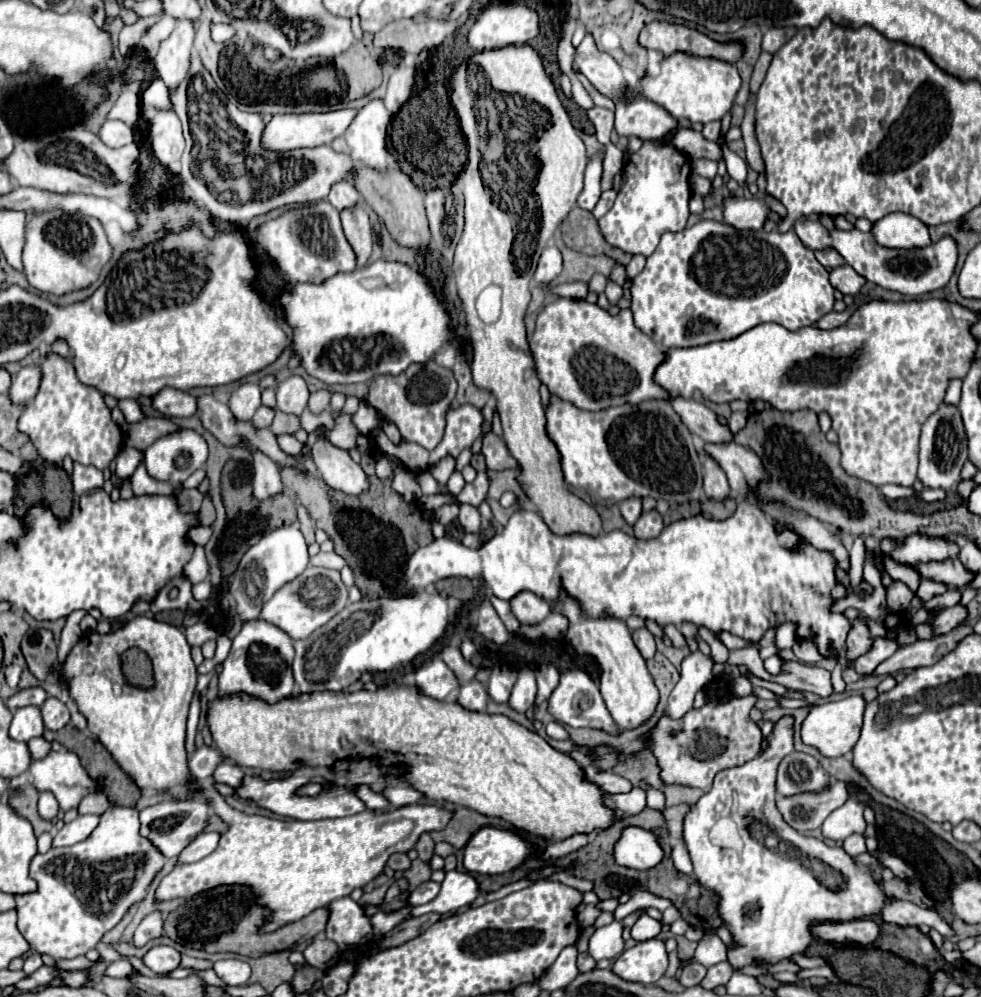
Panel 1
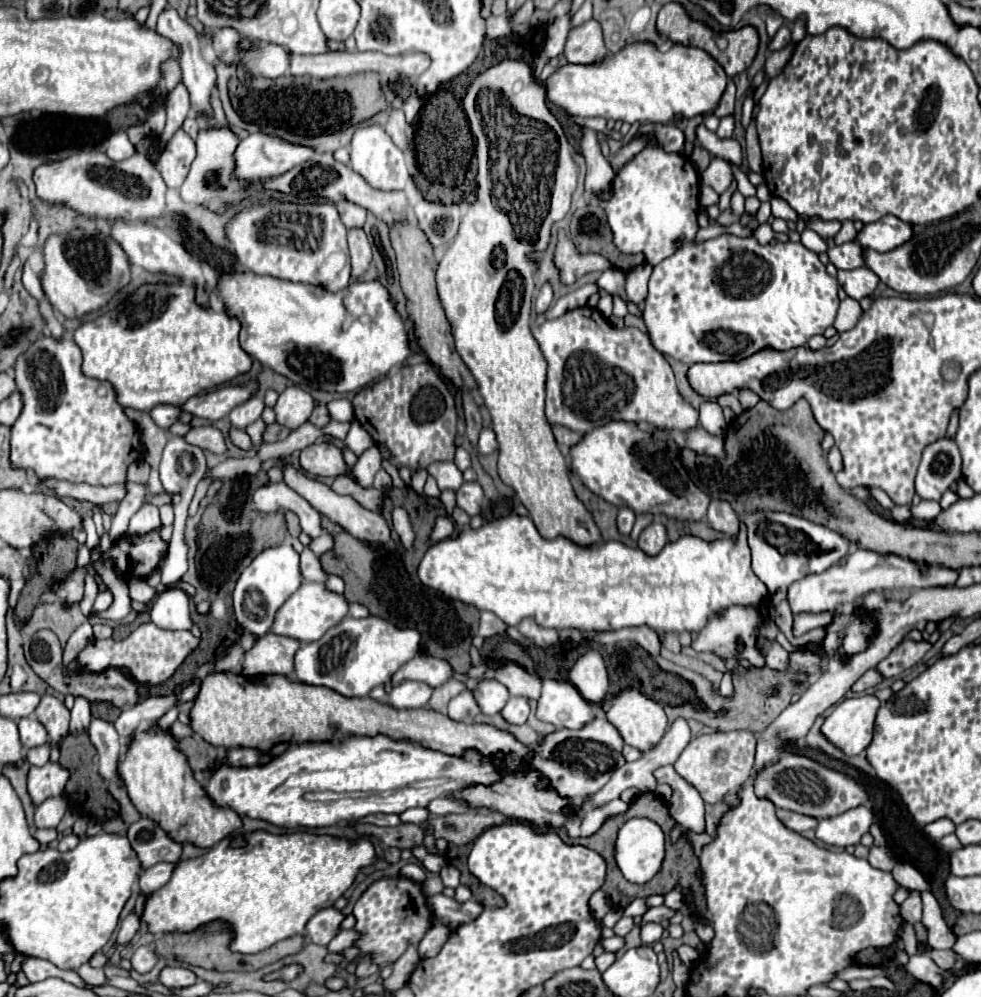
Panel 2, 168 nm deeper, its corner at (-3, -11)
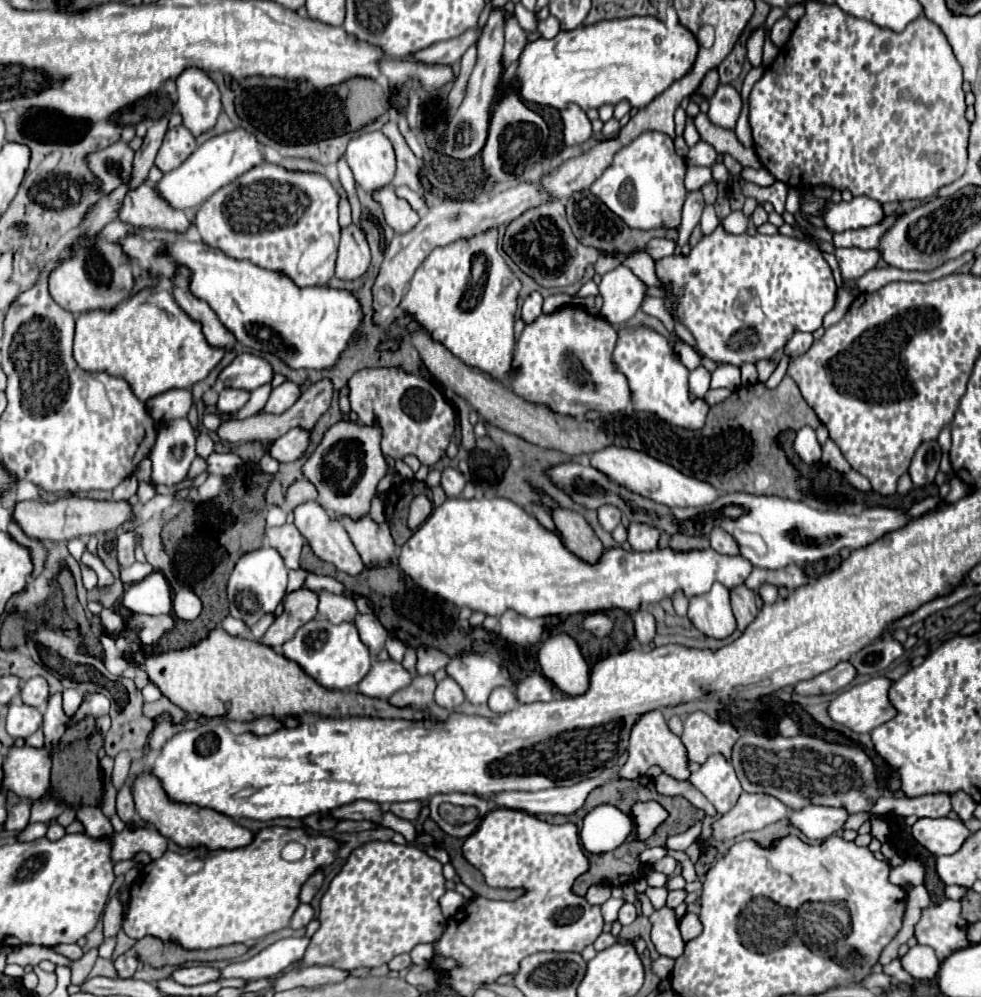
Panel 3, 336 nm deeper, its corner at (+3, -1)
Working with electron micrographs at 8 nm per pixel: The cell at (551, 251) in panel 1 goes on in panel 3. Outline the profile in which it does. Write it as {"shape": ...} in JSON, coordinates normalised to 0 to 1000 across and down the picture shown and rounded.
{"shape":[[[541,294],[535,300],[535,304],[531,308],[531,320],[533,320],[535,326],[543,324],[551,316],[551,306],[554,306],[554,298],[549,294]]]}

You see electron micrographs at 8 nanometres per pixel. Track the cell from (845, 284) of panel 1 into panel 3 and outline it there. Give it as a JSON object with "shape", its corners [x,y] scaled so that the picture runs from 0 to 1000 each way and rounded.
{"shape":[[[855,248],[851,250],[855,270],[861,282],[870,282],[890,270],[898,258],[894,250],[876,250],[876,248]]]}

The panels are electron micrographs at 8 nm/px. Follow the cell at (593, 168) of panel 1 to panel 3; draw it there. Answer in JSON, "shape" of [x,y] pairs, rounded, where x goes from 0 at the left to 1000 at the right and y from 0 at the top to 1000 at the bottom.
{"shape":[[[578,105],[572,111],[574,119],[574,141],[576,145],[592,145],[602,137],[602,121],[596,111],[588,105]]]}

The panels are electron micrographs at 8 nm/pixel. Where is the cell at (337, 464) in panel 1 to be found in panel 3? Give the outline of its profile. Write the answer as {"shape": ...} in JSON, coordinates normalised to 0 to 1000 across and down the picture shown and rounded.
{"shape":[[[295,430],[291,436],[282,438],[276,448],[274,448],[274,456],[278,460],[282,460],[284,464],[295,464],[305,460],[307,456],[311,456],[315,446],[315,434],[311,434],[309,430]]]}

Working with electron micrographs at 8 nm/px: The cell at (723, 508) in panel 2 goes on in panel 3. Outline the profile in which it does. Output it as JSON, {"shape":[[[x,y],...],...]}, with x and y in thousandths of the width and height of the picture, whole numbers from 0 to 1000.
{"shape":[[[727,531],[725,539],[723,539],[723,547],[725,547],[725,551],[729,551],[735,557],[753,557],[751,545],[737,531]]]}

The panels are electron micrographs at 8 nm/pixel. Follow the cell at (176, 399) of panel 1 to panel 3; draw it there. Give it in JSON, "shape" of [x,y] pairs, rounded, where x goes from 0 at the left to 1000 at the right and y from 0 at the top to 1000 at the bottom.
{"shape":[[[244,354],[238,364],[225,372],[223,380],[240,390],[258,392],[270,384],[276,384],[278,376],[278,368],[272,360],[258,354]]]}

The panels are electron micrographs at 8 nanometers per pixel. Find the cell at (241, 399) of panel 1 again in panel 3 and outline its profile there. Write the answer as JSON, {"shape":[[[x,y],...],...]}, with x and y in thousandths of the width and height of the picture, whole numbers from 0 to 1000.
{"shape":[[[229,388],[229,390],[225,390],[225,394],[223,394],[221,410],[227,412],[227,414],[240,414],[240,412],[244,412],[252,402],[254,402],[254,392]]]}

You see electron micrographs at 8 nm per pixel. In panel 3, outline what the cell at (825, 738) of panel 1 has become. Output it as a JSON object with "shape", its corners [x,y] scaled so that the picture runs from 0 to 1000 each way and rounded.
{"shape":[[[896,677],[855,695],[845,707],[847,721],[872,735],[886,735],[908,723],[914,717],[914,711],[906,703],[908,685],[908,681]]]}

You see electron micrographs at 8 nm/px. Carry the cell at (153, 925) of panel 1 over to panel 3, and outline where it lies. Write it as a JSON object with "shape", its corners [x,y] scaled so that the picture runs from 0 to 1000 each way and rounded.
{"shape":[[[131,954],[131,956],[127,956],[127,958],[123,958],[123,960],[119,962],[117,972],[119,972],[119,978],[121,978],[121,980],[131,982],[131,980],[136,980],[140,968],[142,968],[140,960],[136,960],[136,954]]]}

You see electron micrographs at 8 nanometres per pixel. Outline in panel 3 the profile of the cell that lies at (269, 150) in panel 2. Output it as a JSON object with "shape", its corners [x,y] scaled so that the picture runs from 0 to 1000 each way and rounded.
{"shape":[[[242,127],[227,135],[215,137],[205,147],[201,147],[187,165],[164,178],[160,192],[176,210],[201,210],[201,206],[213,200],[225,186],[233,186],[233,182],[240,182],[240,178],[254,172],[258,165],[264,165],[266,161],[268,155],[262,139],[254,131]]]}

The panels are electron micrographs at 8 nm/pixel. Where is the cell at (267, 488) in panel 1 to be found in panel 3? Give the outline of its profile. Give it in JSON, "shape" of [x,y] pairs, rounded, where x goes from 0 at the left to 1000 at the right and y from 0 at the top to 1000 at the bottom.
{"shape":[[[315,503],[311,507],[305,507],[301,513],[301,527],[307,533],[307,537],[313,541],[313,545],[317,547],[319,555],[333,563],[339,565],[346,573],[354,575],[354,577],[368,577],[372,573],[372,565],[368,563],[362,547],[358,545],[352,529],[348,527],[348,523],[339,523],[339,519],[335,519],[335,515],[331,515],[331,511],[327,511],[327,507],[323,507],[321,503]]]}

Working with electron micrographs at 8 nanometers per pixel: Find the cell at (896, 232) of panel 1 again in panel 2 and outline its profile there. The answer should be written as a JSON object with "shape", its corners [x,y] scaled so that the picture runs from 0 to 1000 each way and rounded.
{"shape":[[[902,216],[900,220],[882,226],[880,232],[874,236],[880,248],[888,248],[896,254],[910,252],[920,244],[925,244],[929,238],[931,238],[929,226],[920,224],[918,220],[912,220],[910,216]]]}

